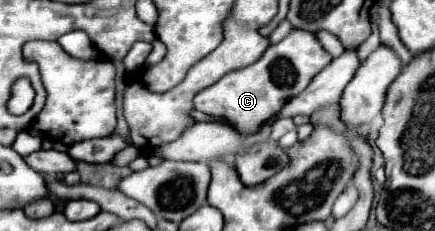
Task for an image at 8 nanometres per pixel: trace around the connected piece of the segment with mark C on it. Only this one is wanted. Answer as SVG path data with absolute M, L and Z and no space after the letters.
M292 29L280 43L270 45L266 53L256 61L254 65L248 65L244 69L232 71L224 75L218 83L198 91L192 99L194 109L212 115L222 117L228 125L232 125L242 135L252 135L262 129L262 125L272 119L288 99L294 99L298 93L302 93L308 83L332 61L328 51L320 45L320 41L300 29Z

